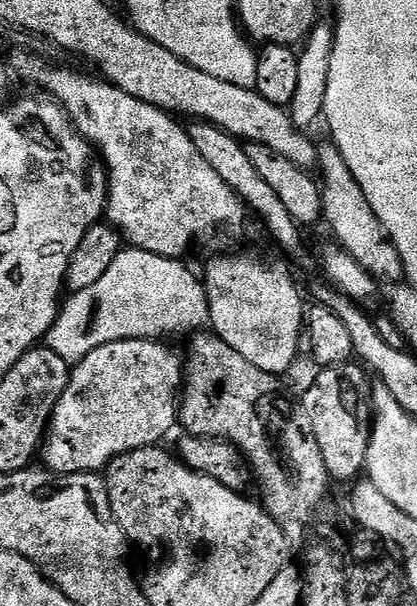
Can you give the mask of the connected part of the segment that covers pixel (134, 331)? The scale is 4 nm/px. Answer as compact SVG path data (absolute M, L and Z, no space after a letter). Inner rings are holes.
M134 247L124 248L123 252L117 255L117 259L113 259L113 264L109 266L109 271L105 271L105 275L101 275L101 279L97 279L97 283L93 283L93 287L85 287L85 291L68 296L62 302L59 318L55 321L55 325L47 332L45 338L46 348L52 349L57 355L61 355L69 363L78 363L85 355L89 355L89 351L97 351L97 347L101 347L105 343L113 343L114 341L142 341L144 339L163 339L166 333L191 333L194 329L207 329L211 319L211 308L207 302L207 290L204 282L199 281L183 266L182 260L173 257L162 257L161 255L153 255L144 249L136 249Z

